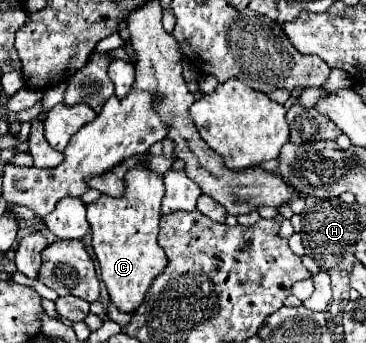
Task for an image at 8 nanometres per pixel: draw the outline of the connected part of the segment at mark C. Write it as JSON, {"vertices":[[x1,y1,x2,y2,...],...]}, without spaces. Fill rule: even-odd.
{"vertices":[[144,163,138,169,126,173,126,191,114,199,102,195,96,203,88,205,88,223,92,229,92,247,98,257,100,277,108,289,110,303,124,313,134,313,152,283,152,279,164,271,168,259,158,245,160,203,164,197,164,183,156,171,146,169]]}

